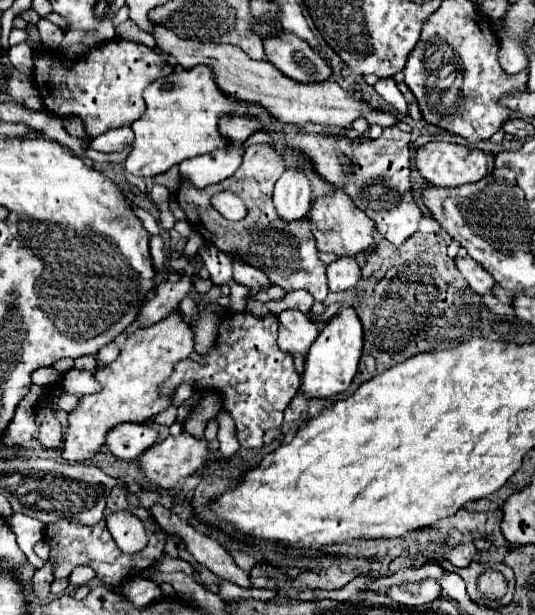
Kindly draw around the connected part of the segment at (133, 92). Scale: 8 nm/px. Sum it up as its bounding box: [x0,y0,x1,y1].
[26,25,174,139]

